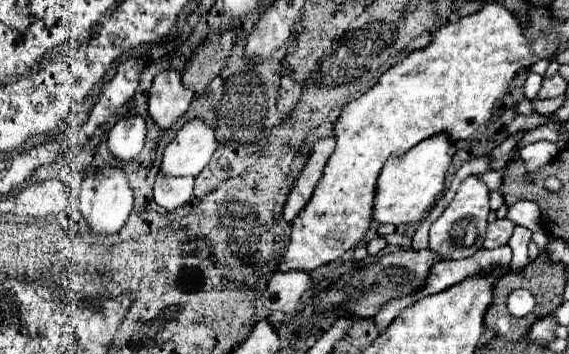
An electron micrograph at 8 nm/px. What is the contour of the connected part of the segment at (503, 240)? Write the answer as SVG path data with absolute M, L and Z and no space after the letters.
M507 218L503 220L495 220L493 224L487 226L487 234L485 234L485 248L499 248L499 246L505 246L513 234L513 228L515 224Z

